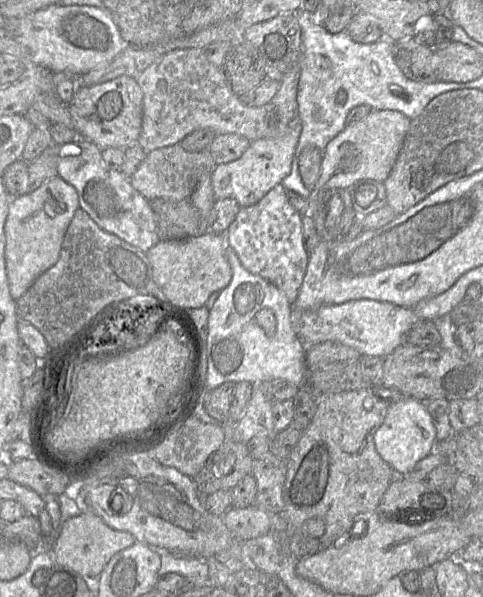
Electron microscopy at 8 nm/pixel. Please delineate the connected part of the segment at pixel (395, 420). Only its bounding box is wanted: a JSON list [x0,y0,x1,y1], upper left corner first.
[374,397,436,475]

